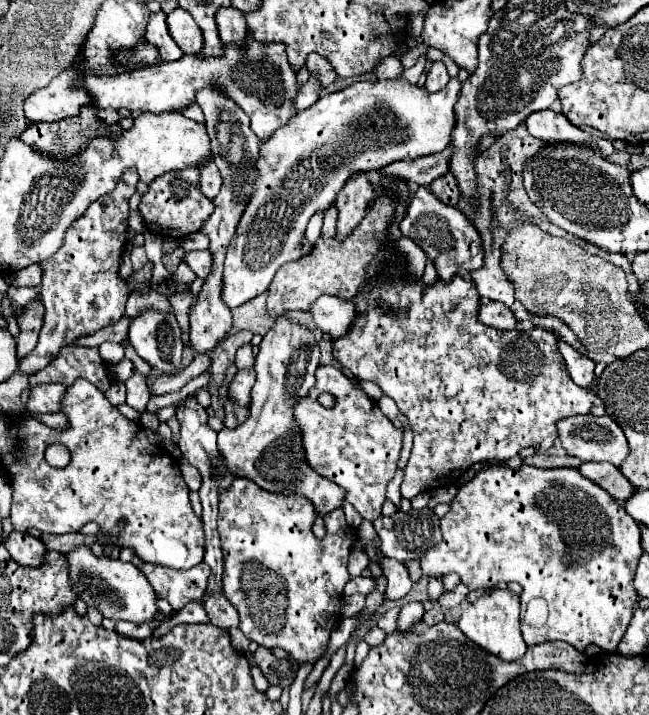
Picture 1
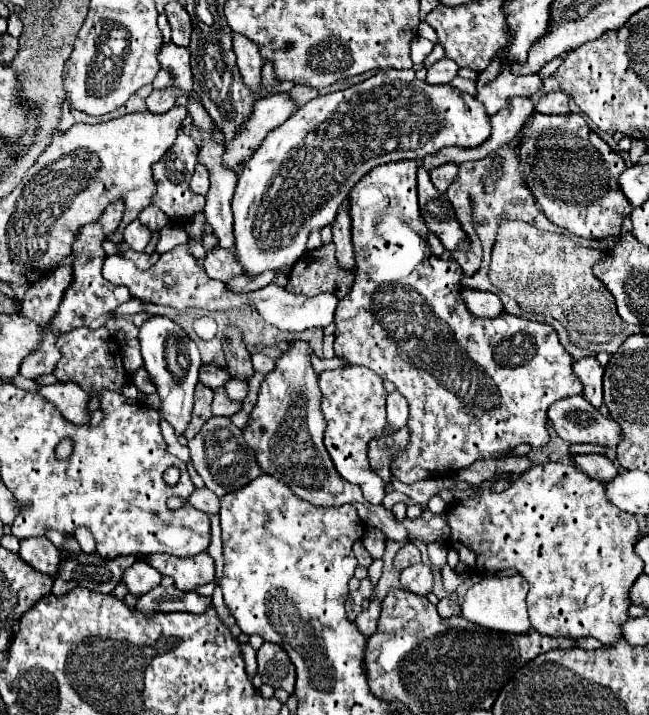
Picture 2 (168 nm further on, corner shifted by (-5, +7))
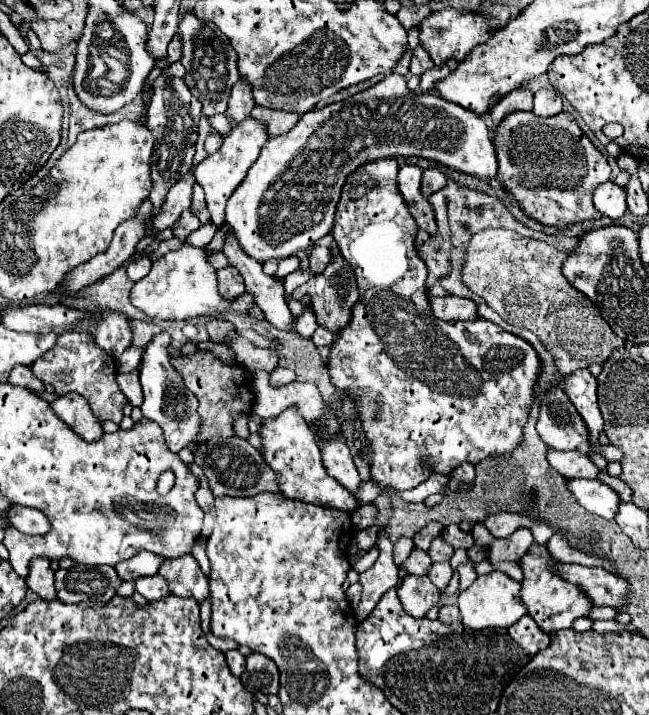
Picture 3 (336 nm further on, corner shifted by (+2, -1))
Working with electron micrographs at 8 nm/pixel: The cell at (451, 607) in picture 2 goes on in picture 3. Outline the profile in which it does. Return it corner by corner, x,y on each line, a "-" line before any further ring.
444,605
444,607
440,609
438,619
440,619
442,623
458,623
458,621
460,621
460,611
458,611
456,605

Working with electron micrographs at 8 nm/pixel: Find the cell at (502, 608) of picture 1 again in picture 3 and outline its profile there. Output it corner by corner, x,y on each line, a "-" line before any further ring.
492,571
488,575
480,575
466,591
458,595
458,609
462,615
462,623
470,629
488,629
488,627
510,627
526,615
524,605
520,605
520,583
504,575
502,571

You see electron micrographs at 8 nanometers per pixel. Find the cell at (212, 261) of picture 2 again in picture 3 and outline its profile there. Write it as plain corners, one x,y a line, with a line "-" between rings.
224,267
216,271
218,277
218,289
222,297
238,297
238,293
244,293
244,279
240,277
240,273
232,267

